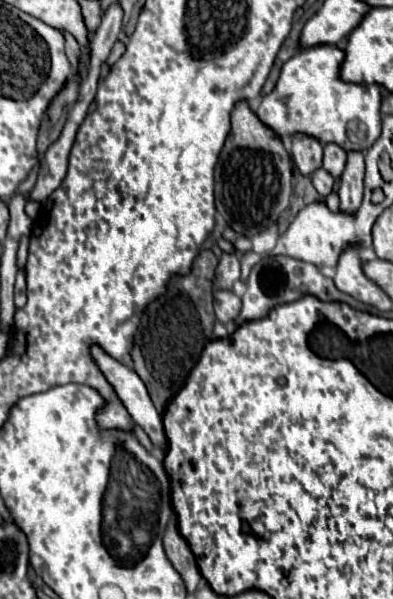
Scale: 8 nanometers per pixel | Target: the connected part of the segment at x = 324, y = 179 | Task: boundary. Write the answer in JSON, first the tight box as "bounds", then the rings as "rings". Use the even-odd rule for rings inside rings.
{"bounds":[311,168,333,196],"rings":[[[319,168],[311,174],[311,182],[315,186],[315,190],[321,194],[321,196],[327,196],[333,188],[333,176],[325,170],[325,168]]]}

